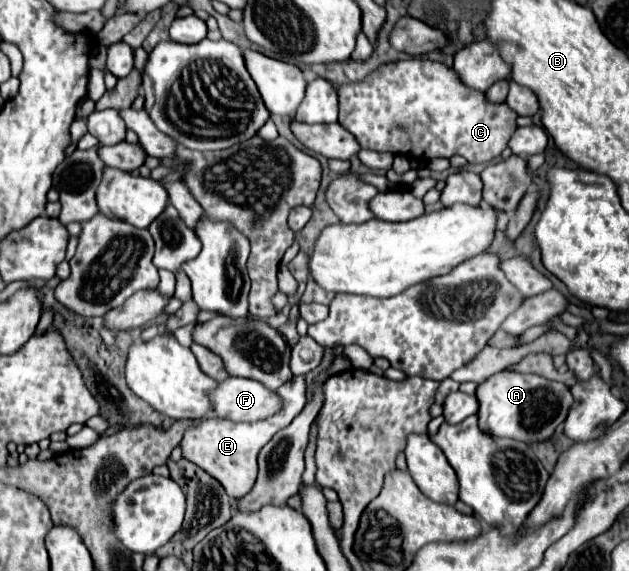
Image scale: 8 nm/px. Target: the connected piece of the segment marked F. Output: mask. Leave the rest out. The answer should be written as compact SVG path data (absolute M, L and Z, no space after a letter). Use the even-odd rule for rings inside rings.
M227 378L209 394L209 398L219 418L235 422L265 420L277 414L283 406L277 392L249 378Z

